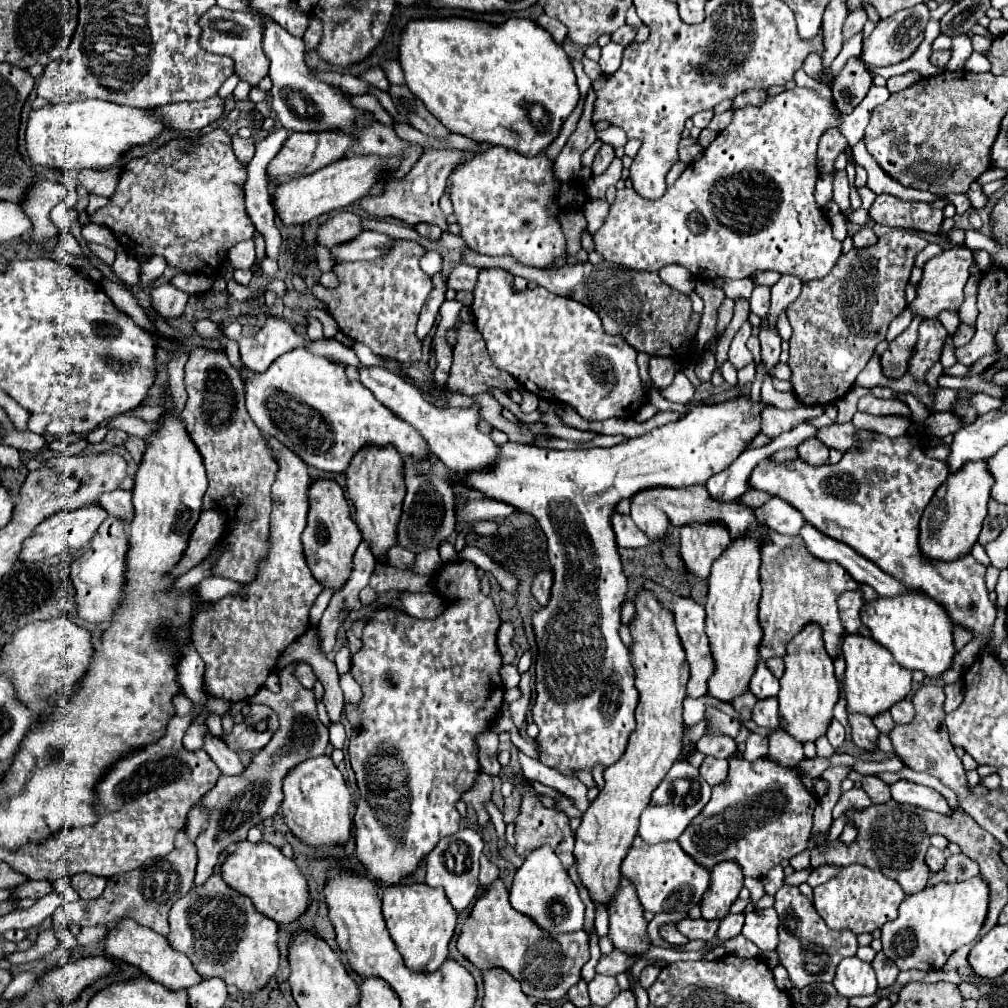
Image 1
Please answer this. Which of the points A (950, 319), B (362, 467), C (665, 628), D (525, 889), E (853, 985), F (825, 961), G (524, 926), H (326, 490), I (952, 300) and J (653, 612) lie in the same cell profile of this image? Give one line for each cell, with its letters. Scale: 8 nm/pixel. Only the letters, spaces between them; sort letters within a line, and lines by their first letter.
A
B
C J
D
E
F
G
H
I

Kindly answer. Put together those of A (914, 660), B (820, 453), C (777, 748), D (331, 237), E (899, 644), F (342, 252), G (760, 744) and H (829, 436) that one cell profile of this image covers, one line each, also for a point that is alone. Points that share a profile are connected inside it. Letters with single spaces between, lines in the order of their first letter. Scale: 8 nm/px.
A E
B
C
D
F
G
H

